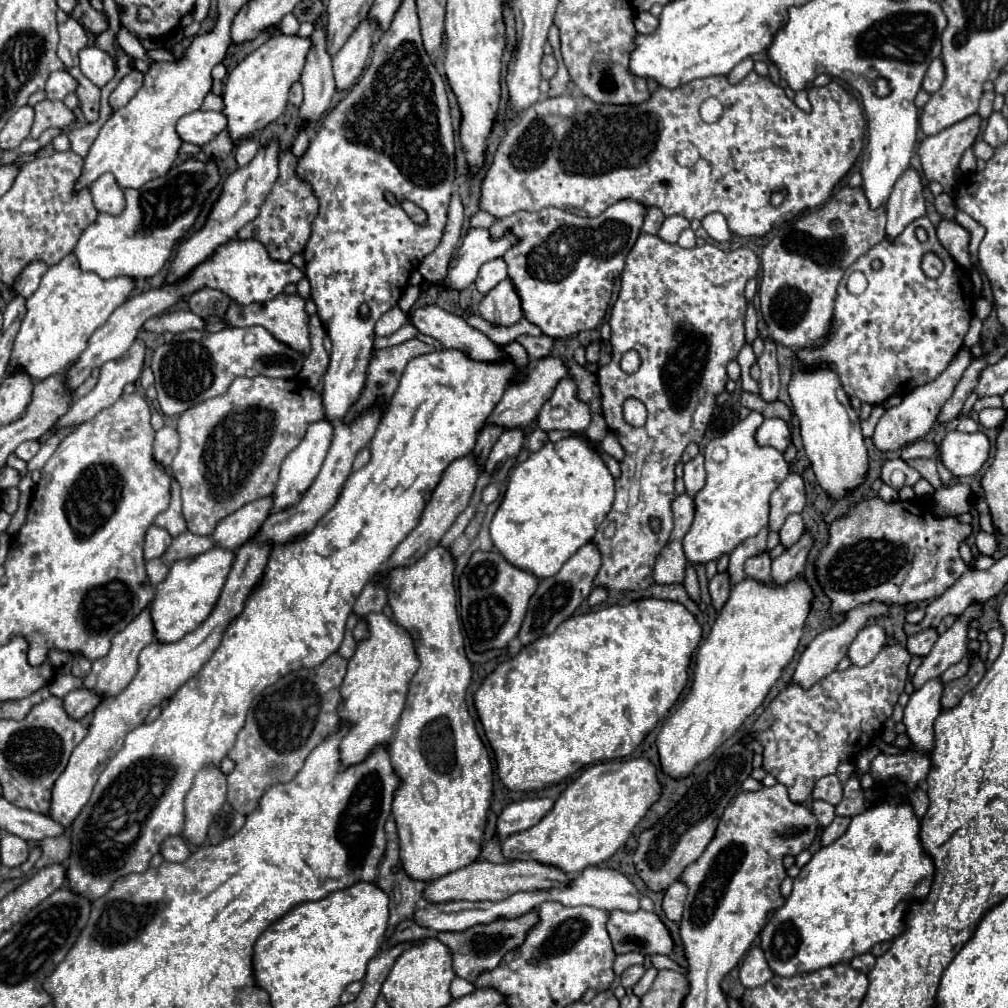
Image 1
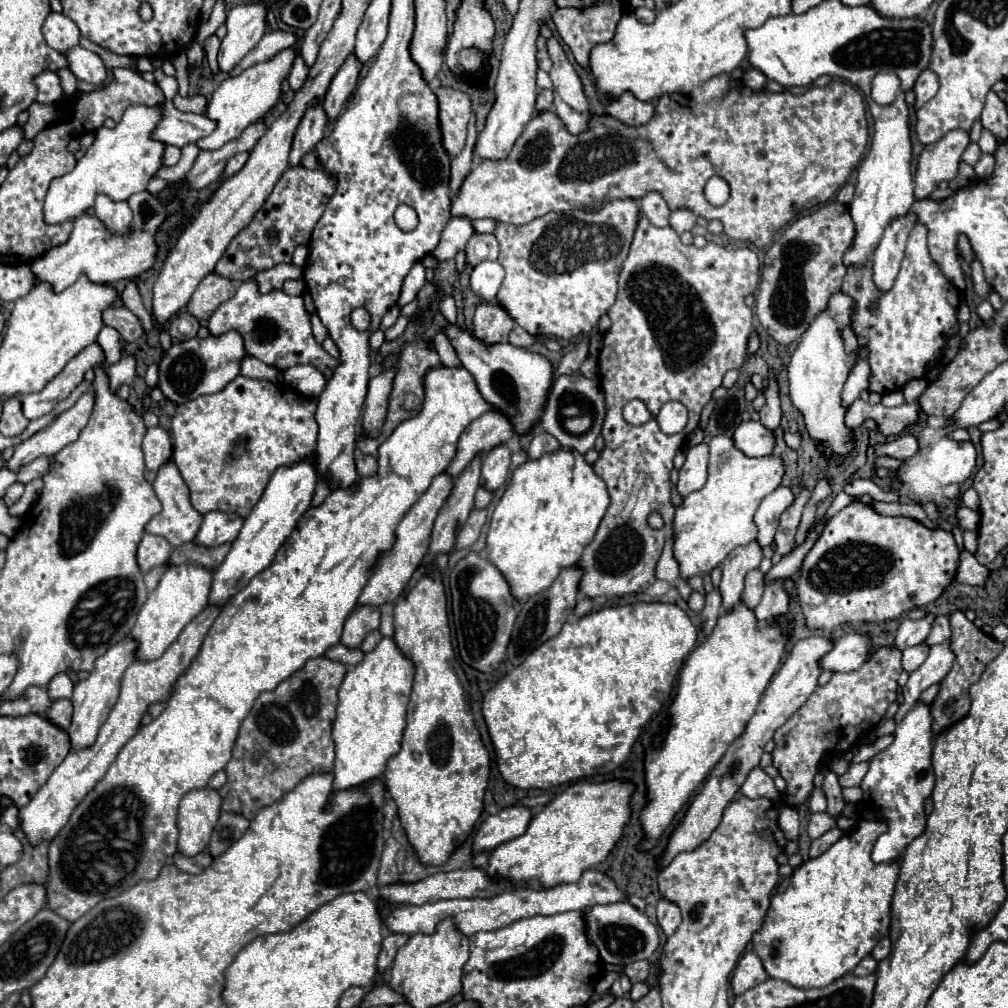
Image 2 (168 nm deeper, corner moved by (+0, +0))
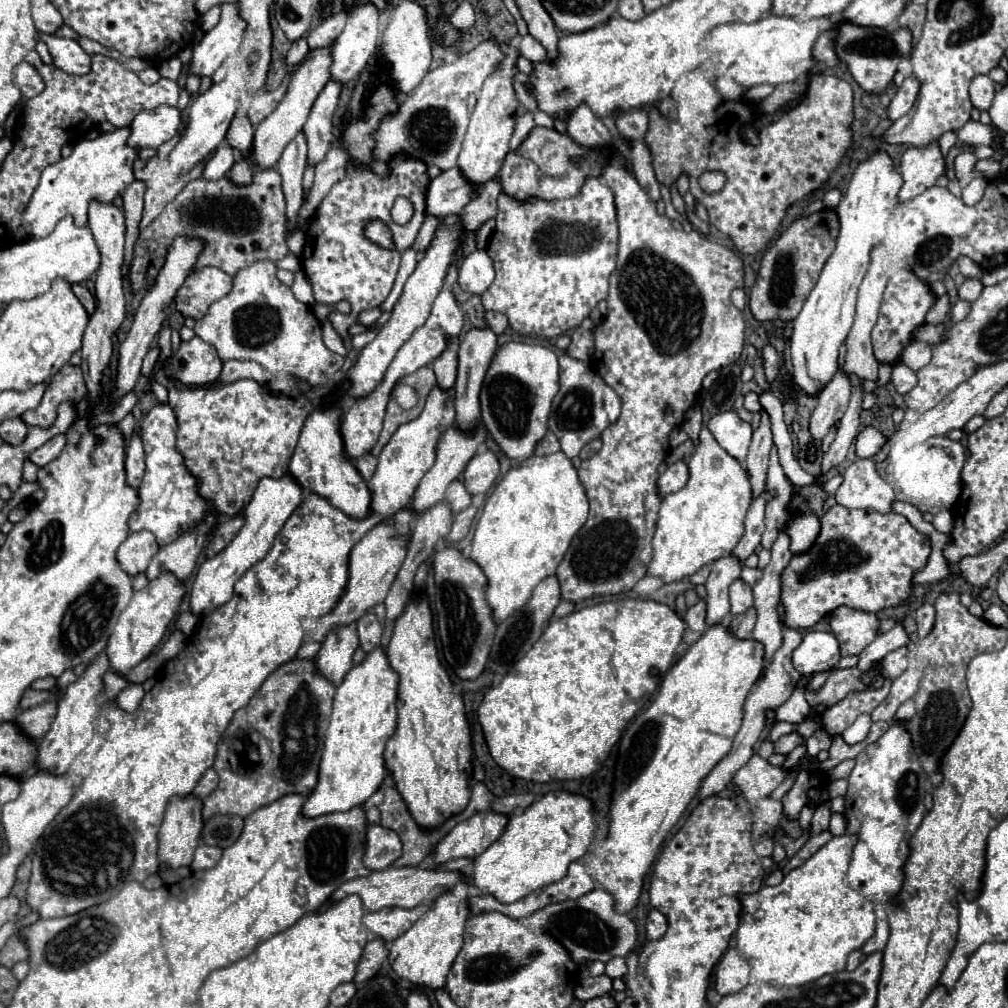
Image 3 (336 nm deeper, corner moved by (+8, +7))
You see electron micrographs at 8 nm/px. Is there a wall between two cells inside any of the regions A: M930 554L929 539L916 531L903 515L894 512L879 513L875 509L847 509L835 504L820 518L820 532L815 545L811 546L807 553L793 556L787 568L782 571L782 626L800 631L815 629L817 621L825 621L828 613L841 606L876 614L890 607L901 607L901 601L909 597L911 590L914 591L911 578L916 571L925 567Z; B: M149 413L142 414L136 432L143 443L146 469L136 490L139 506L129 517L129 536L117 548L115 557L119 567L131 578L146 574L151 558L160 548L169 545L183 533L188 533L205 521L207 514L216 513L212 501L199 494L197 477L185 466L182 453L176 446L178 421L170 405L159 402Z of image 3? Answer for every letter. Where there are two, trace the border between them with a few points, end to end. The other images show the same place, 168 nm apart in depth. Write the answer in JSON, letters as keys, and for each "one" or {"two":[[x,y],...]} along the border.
{"A":"one","B":{"two":[[130,532],[148,530],[154,536],[159,548]]}}

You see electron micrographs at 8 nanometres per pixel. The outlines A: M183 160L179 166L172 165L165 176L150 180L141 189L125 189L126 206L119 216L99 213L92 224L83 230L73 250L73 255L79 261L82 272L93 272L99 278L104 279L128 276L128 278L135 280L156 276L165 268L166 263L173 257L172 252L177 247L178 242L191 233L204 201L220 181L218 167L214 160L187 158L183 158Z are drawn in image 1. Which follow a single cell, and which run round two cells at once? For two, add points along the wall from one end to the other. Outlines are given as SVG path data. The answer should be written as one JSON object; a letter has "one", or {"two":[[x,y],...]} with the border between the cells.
{"A":"one"}

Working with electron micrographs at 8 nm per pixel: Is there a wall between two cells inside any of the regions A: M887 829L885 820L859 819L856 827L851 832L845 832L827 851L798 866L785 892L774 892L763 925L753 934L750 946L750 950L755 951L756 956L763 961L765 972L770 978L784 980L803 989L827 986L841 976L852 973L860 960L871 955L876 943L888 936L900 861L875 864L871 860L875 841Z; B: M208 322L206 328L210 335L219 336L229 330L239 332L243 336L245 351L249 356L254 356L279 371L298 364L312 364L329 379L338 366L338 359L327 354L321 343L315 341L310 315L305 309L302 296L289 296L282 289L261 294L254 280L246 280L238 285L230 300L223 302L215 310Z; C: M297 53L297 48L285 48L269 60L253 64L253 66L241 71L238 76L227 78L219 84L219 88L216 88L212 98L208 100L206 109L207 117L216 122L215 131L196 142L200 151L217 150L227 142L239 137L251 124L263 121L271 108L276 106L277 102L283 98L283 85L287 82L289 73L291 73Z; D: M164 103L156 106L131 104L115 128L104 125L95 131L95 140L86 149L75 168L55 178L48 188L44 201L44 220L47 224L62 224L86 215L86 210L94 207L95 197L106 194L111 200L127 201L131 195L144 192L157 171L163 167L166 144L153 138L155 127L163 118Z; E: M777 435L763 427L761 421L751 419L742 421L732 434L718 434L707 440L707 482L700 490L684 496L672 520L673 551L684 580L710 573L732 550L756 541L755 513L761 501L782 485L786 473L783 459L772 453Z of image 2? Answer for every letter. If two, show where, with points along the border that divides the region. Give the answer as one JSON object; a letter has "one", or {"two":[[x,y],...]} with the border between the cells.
{"A":"one","B":"one","C":"one","D":"one","E":{"two":[[732,434],[731,438],[734,445],[747,455],[758,457],[771,454]]}}

